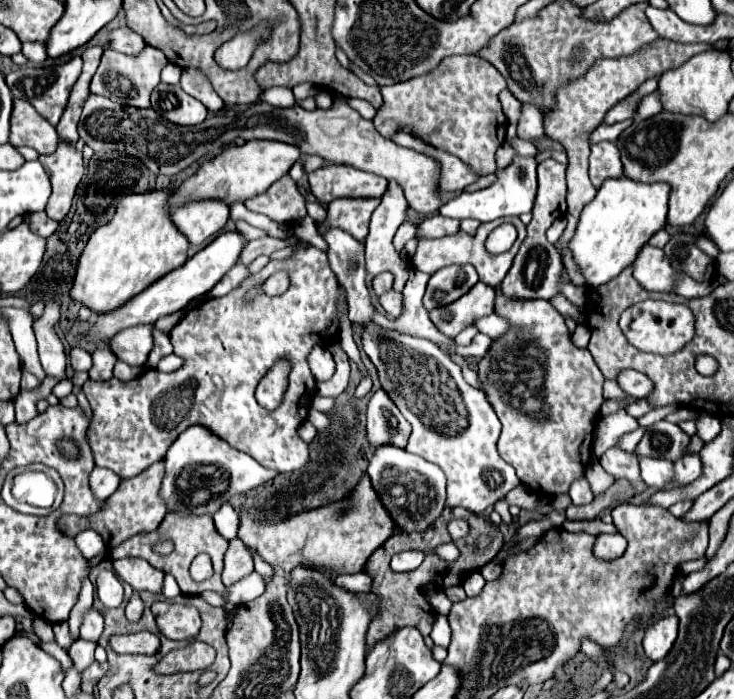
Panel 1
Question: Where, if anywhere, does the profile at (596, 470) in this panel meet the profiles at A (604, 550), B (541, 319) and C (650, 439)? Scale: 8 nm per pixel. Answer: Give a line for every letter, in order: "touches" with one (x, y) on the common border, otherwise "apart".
A: apart
B: touches (587, 465)
C: apart

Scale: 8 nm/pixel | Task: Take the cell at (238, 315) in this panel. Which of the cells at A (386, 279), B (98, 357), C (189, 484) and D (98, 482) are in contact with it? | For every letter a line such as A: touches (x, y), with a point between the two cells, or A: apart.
A: apart
B: touches (100, 380)
C: touches (223, 440)
D: touches (110, 469)

